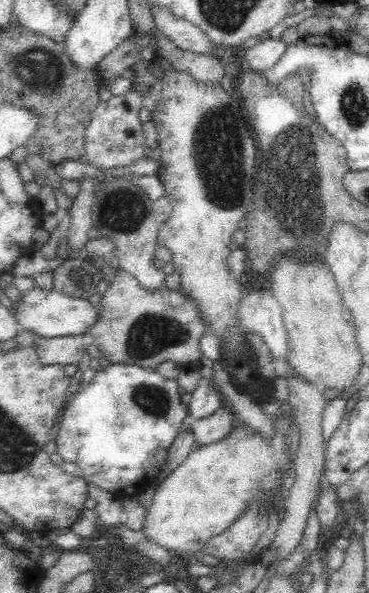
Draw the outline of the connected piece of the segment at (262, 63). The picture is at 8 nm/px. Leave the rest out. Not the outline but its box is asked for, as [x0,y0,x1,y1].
[244,35,286,72]

